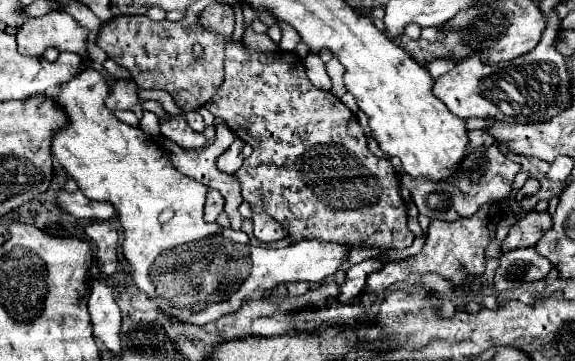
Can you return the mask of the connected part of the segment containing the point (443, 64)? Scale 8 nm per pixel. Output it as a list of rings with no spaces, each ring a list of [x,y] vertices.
[[[445,59],[445,61],[431,61],[431,63],[425,65],[425,69],[429,71],[431,77],[439,77],[441,73],[445,73],[445,69],[451,69],[451,65],[453,65],[453,61],[449,61],[449,59]]]

